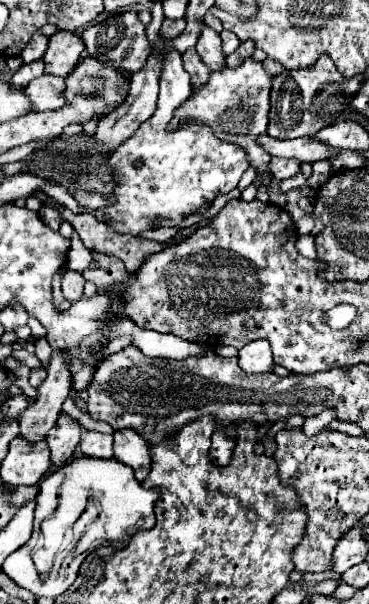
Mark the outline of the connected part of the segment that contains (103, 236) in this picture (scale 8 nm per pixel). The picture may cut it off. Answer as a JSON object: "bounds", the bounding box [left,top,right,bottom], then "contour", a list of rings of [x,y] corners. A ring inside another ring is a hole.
{"bounds":[59,208,165,276],"contour":[[[59,208],[59,212],[61,212],[63,220],[73,224],[79,238],[83,240],[83,244],[89,250],[121,258],[127,274],[131,274],[131,276],[133,276],[133,272],[137,272],[137,268],[141,268],[141,264],[145,262],[147,256],[161,252],[165,248],[163,244],[159,244],[155,240],[147,240],[147,238],[139,238],[139,236],[121,236],[117,232],[109,232],[109,226],[99,222],[91,214],[75,216],[67,208]]]}

